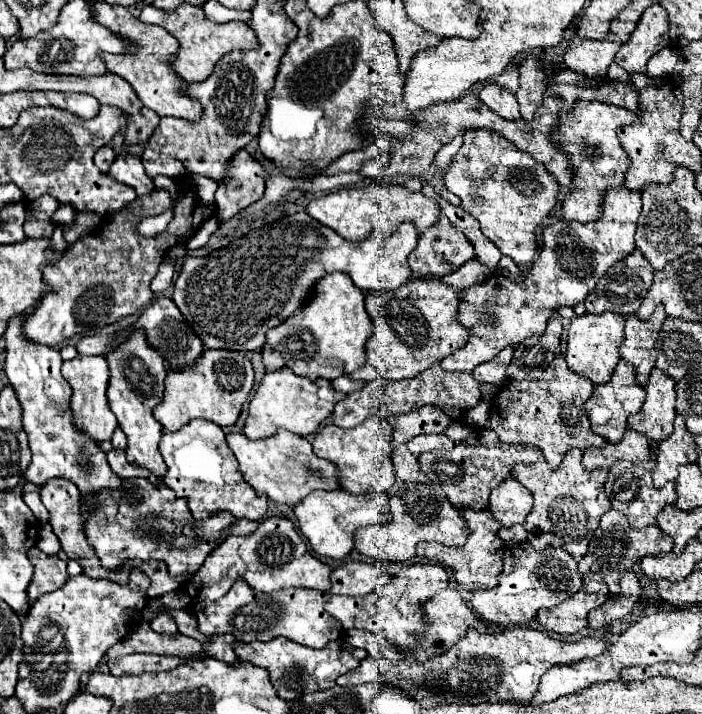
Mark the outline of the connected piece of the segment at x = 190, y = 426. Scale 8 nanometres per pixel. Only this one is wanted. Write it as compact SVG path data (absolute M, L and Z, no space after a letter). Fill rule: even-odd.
M193 419L179 431L163 431L159 451L167 463L163 483L171 487L179 497L191 503L193 519L207 519L211 513L229 511L235 517L247 517L261 521L267 513L267 497L257 495L249 483L243 481L237 459L225 441L225 433L219 425L203 419Z

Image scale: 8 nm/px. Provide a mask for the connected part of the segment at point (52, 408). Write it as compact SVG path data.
M27 313L13 315L5 331L5 373L9 377L9 383L15 387L15 393L19 395L19 403L23 407L23 427L29 435L29 447L33 451L33 459L23 477L37 485L45 485L53 477L65 477L75 483L83 495L93 495L101 489L117 489L121 485L121 479L111 471L105 453L97 443L91 443L87 435L79 435L71 423L72 389L61 375L63 359L59 351L55 347L27 339L23 335L25 317Z

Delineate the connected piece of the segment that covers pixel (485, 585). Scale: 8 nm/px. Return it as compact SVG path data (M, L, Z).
M463 507L461 509L461 517L465 519L465 523L469 527L469 537L467 537L467 543L463 547L445 547L441 543L423 541L423 543L417 545L417 555L421 559L433 561L433 563L441 563L443 567L451 569L453 571L453 579L459 581L467 591L491 589L491 587L495 587L497 575L501 573L501 565L503 565L503 541L497 535L501 525L493 519L489 509L473 511L471 507Z

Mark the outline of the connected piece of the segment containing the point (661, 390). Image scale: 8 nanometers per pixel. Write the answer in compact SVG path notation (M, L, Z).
M653 369L647 381L647 399L639 413L631 415L629 427L647 433L647 437L661 441L673 431L675 419L675 381L669 375Z

